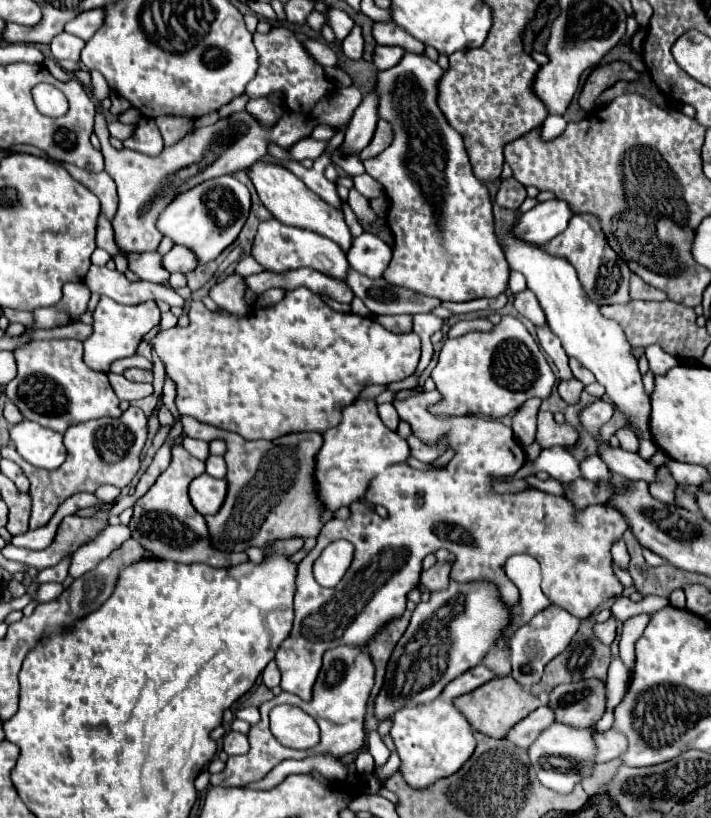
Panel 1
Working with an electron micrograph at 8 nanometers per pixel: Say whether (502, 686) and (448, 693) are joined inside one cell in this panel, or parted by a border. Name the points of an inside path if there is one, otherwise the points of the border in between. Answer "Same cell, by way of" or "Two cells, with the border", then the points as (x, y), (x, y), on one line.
Two cells, with the border (452, 702), (453, 699), (465, 695), (465, 693), (477, 690), (481, 685), (488, 683), (496, 676)

